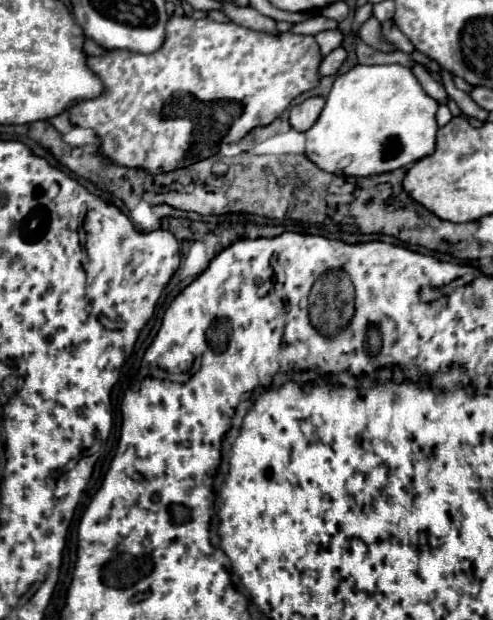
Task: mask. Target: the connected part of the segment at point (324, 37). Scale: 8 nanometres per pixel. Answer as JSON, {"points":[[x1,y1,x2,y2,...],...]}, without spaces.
{"points":[[335,29,335,31,323,31,323,33,315,35,315,39,317,39,323,55,329,55,333,49,337,49,341,45,343,33,339,29]]}

